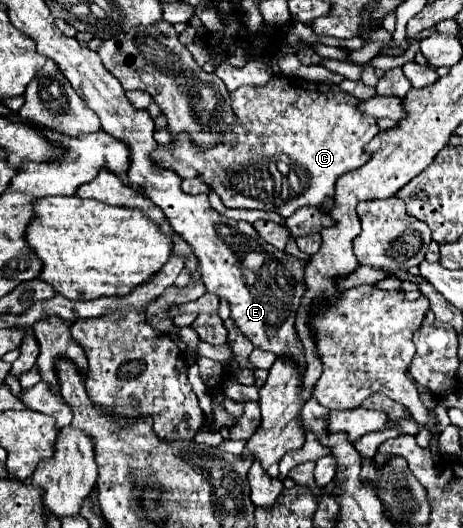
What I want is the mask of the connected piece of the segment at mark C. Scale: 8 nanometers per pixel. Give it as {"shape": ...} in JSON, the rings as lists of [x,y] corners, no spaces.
{"shape":[[[276,74],[276,76],[270,78],[270,82],[268,82],[266,86],[262,86],[262,88],[256,88],[256,86],[242,86],[242,88],[238,88],[236,92],[232,92],[230,98],[232,98],[234,114],[238,116],[238,124],[230,130],[230,134],[224,134],[224,138],[222,138],[214,148],[202,152],[202,150],[198,150],[198,148],[186,138],[186,134],[180,134],[180,136],[172,142],[172,148],[162,148],[162,146],[158,146],[158,150],[154,152],[154,160],[156,160],[160,166],[166,166],[168,170],[176,170],[176,174],[180,174],[182,178],[196,178],[196,172],[198,172],[198,176],[200,176],[212,190],[218,192],[218,196],[222,198],[224,206],[228,206],[228,208],[258,208],[258,210],[276,212],[276,214],[280,214],[282,218],[288,218],[290,214],[294,214],[294,212],[296,212],[298,208],[302,208],[302,206],[316,206],[316,208],[320,208],[320,206],[330,206],[330,202],[334,202],[334,182],[336,182],[342,174],[346,174],[346,172],[350,172],[350,170],[356,170],[356,168],[360,168],[362,164],[368,162],[368,154],[364,154],[364,146],[380,132],[374,118],[368,118],[368,116],[364,116],[364,114],[360,114],[360,112],[356,110],[358,100],[356,100],[354,96],[342,92],[336,84],[328,84],[328,86],[326,86],[326,84],[316,84],[316,82],[300,82],[300,78],[286,78],[286,76],[278,76],[278,74]]]}

